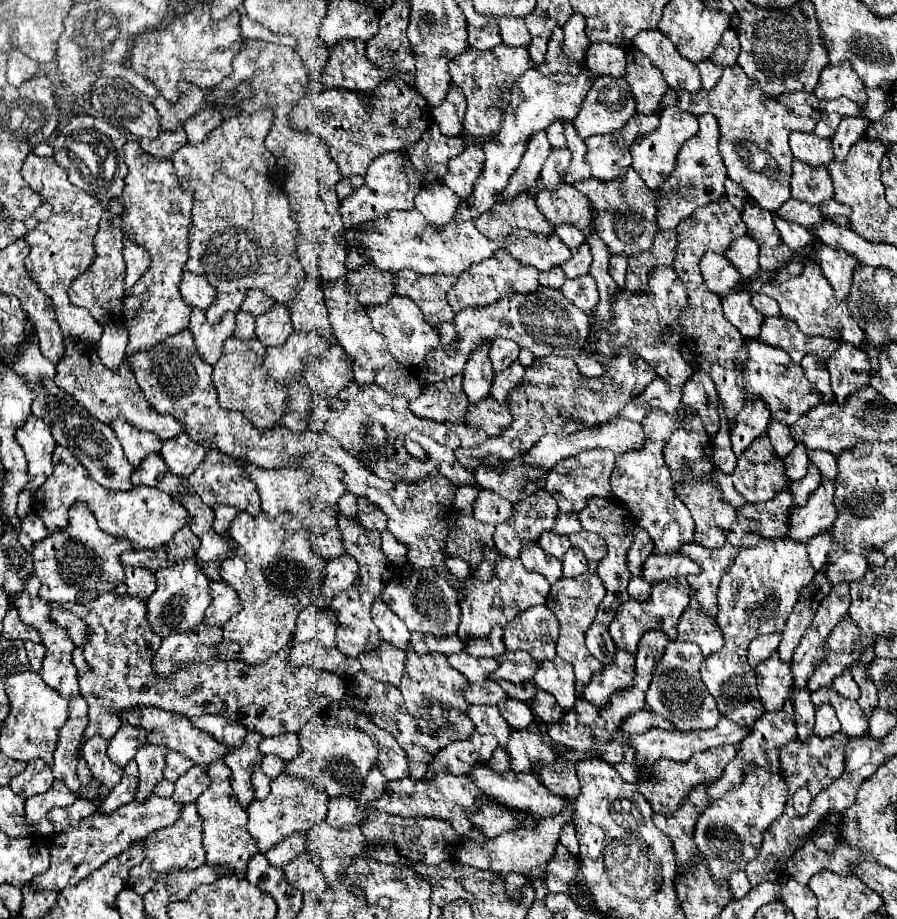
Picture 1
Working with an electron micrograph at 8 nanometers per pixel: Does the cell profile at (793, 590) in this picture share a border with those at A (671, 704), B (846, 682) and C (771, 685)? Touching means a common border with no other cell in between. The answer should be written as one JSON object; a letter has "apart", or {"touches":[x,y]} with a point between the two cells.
{"A":{"touches":[708,689]},"B":"apart","C":{"touches":[758,690]}}

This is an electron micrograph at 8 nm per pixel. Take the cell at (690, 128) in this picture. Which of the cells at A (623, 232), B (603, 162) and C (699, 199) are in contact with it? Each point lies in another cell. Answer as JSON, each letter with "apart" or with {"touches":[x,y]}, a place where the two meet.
{"A":{"touches":[642,179]},"B":{"touches":[640,137]},"C":{"touches":[677,154]}}

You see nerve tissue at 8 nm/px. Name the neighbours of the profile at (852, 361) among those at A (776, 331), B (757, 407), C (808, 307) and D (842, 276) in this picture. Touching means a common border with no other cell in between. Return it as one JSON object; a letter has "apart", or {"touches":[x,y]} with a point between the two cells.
{"A":{"touches":[832,353]},"B":"apart","C":{"touches":[851,343]},"D":"apart"}

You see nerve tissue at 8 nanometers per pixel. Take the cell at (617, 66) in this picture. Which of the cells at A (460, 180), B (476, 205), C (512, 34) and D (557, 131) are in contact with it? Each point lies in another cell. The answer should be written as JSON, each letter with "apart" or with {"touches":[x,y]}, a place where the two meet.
{"A":"apart","B":{"touches":[589,69]},"C":"apart","D":"apart"}

